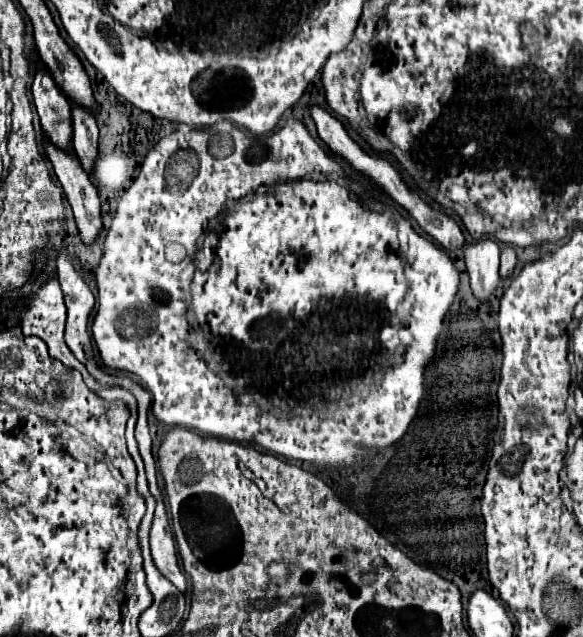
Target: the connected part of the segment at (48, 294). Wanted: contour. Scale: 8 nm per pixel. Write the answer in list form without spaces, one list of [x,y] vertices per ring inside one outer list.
[[[55,274],[49,276],[49,280],[21,306],[19,310],[19,320],[21,320],[21,328],[23,328],[23,334],[25,336],[39,336],[47,346],[49,346],[49,354],[67,364],[69,368],[75,368],[79,370],[81,374],[85,374],[85,366],[79,364],[79,360],[71,354],[71,350],[67,348],[65,340],[63,340],[63,330],[65,330],[65,304],[63,304],[63,294],[61,294],[61,288],[59,288],[59,282],[55,278]]]

